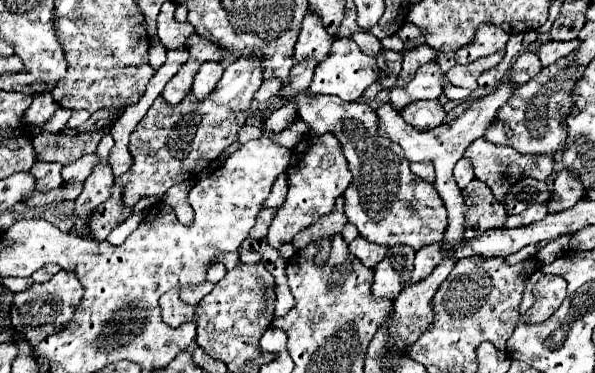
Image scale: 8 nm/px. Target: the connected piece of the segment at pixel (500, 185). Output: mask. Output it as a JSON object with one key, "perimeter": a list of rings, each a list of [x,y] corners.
{"perimeter":[[[478,138],[476,142],[472,142],[466,148],[464,156],[468,160],[472,160],[476,178],[486,182],[492,188],[492,192],[496,194],[496,198],[502,198],[508,192],[508,188],[524,176],[532,176],[536,180],[546,180],[552,174],[552,166],[554,166],[552,156],[542,156],[542,160],[536,162],[536,160],[532,160],[532,156],[522,156],[522,154],[514,152],[514,148],[510,148],[510,146],[496,146],[484,138]]]}

